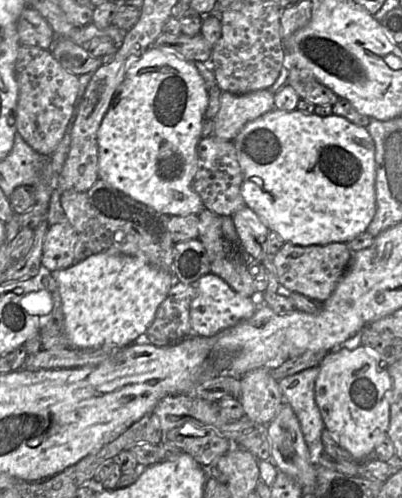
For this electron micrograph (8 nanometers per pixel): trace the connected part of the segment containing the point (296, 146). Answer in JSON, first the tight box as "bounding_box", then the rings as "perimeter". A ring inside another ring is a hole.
{"bounding_box":[233,108,376,246],"perimeter":[[[274,108],[246,123],[233,142],[243,174],[241,194],[246,205],[261,218],[270,231],[277,232],[285,242],[299,246],[325,245],[333,242],[347,243],[367,229],[376,211],[375,145],[365,127],[357,126],[346,118],[334,114],[321,117],[314,113],[304,114],[298,110],[281,111]]]}

